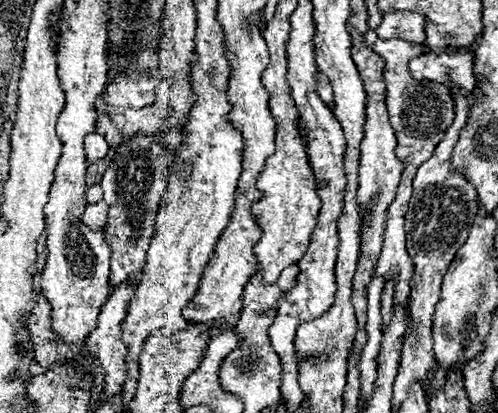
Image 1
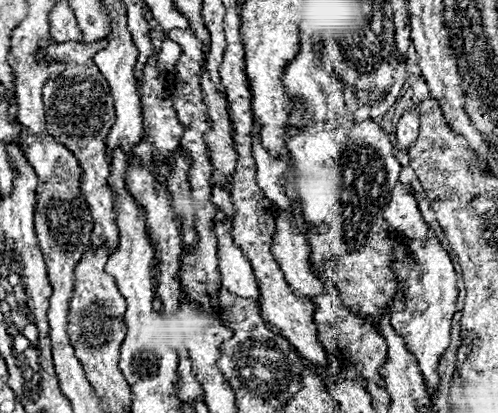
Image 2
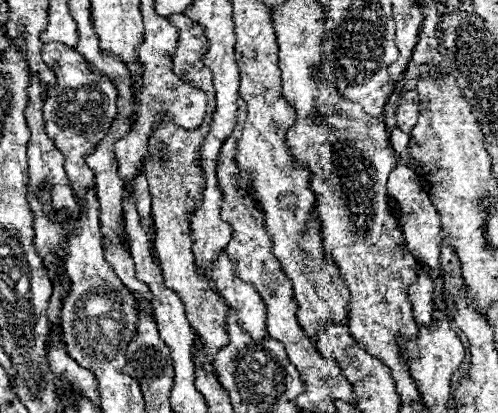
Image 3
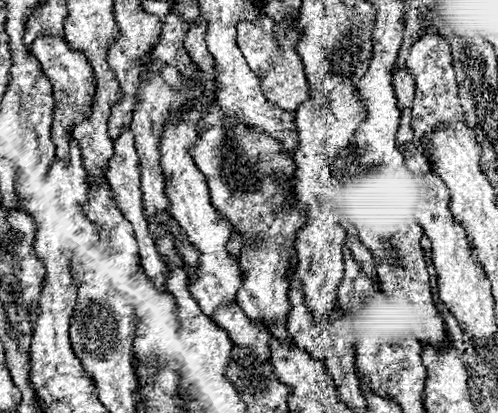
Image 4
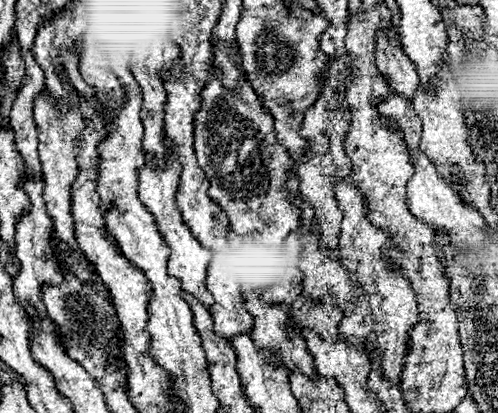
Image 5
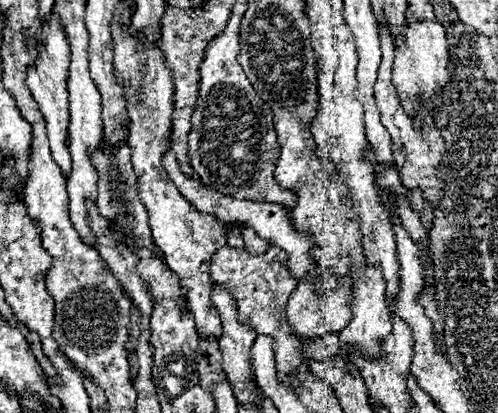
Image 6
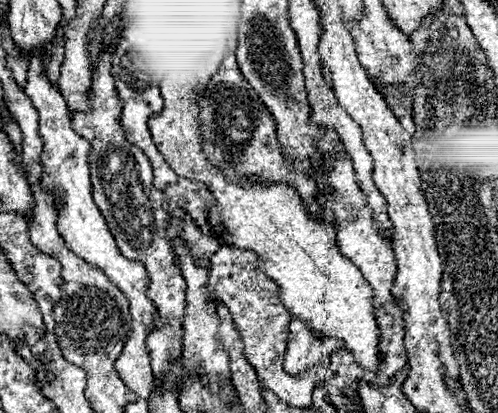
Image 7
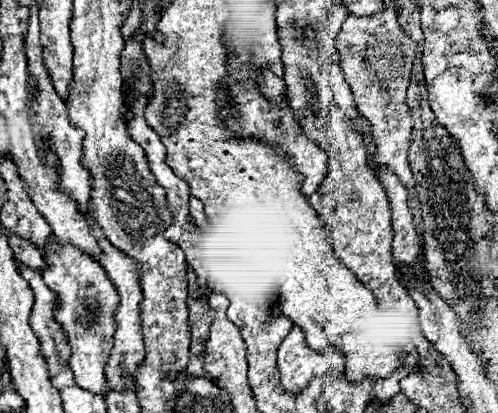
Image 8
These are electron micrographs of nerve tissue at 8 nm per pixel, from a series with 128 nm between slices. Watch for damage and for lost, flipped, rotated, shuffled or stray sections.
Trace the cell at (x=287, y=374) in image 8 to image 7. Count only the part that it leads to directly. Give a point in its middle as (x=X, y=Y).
(x=305, y=350)

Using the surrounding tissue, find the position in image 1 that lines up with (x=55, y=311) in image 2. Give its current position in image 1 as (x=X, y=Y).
(x=437, y=308)

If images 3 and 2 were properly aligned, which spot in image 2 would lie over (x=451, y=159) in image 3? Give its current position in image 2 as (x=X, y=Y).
(x=451, y=158)

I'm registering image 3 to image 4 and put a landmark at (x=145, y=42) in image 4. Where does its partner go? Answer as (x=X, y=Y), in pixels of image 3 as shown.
(x=146, y=50)

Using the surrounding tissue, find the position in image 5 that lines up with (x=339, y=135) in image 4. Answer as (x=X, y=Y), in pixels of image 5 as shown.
(x=339, y=138)

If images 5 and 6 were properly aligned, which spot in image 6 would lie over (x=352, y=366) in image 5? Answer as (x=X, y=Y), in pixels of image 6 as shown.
(x=348, y=365)

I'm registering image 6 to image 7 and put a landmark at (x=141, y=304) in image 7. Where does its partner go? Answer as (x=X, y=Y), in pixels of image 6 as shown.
(x=138, y=305)

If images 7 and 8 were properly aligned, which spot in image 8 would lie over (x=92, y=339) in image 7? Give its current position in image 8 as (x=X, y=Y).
(x=88, y=337)

